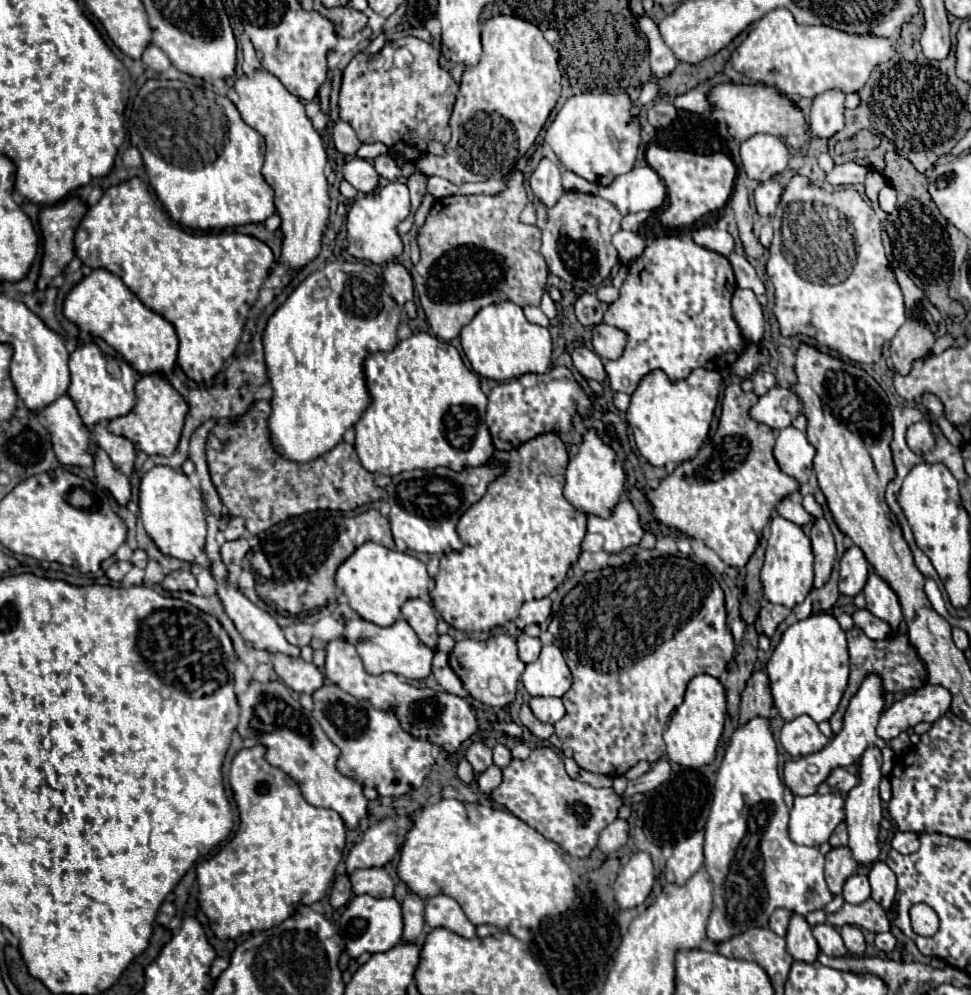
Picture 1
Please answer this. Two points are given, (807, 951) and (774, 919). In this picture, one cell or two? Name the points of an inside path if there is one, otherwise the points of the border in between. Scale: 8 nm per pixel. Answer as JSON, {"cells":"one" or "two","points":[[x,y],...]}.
{"cells":"two","points":[[785,937],[785,934],[787,933],[789,918],[791,917],[792,912]]}

